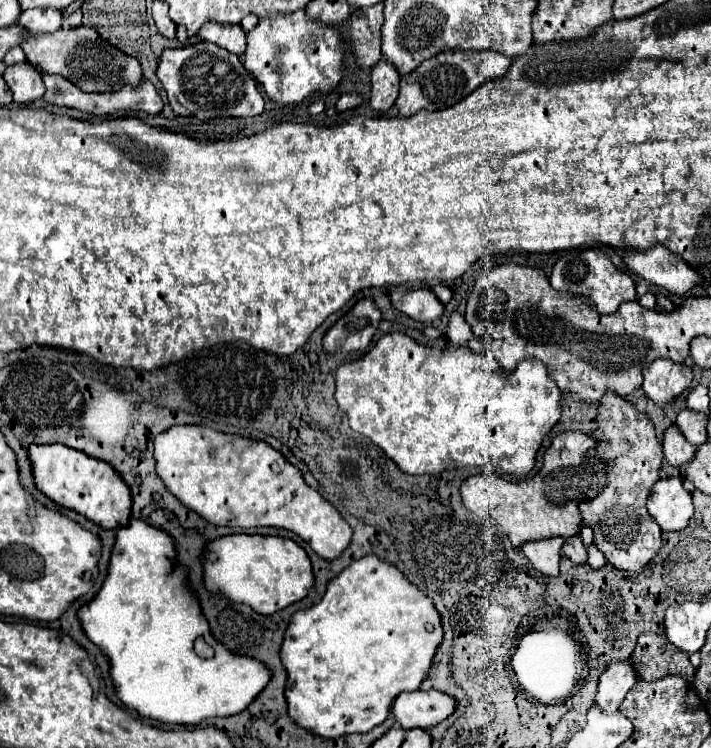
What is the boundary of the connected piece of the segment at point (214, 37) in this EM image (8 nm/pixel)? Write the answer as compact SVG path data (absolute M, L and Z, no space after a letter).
M210 21L210 23L204 23L204 27L200 27L198 37L202 41L216 43L218 47L224 47L226 51L238 57L246 51L246 33L240 25L220 25Z

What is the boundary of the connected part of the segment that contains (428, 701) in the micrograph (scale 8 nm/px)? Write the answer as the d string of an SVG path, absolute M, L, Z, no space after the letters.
M438 689L430 691L406 691L400 693L398 699L392 705L392 713L396 717L396 723L404 729L408 727L420 727L430 729L432 725L438 725L446 717L450 717L456 709L456 699L452 695L446 695Z

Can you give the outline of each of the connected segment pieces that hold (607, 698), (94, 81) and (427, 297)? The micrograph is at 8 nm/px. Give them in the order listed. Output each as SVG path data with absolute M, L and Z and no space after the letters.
M630 659L610 663L606 667L606 671L600 675L596 703L606 713L614 713L620 707L620 703L624 701L626 693L636 685L636 681L638 681L638 675L636 675L636 669L632 667Z
M76 27L76 29L58 29L54 33L44 33L44 35L34 35L28 33L26 39L22 41L22 51L26 55L26 61L34 65L36 69L48 73L48 75L62 75L64 79L76 83L86 93L104 93L104 91L114 91L120 89L122 85L138 85L142 81L142 69L140 63L134 57L124 55L110 43L102 41L94 29L88 27Z
M392 289L390 299L398 311L424 323L432 323L444 311L442 303L436 299L436 295L430 289L414 289L414 291Z

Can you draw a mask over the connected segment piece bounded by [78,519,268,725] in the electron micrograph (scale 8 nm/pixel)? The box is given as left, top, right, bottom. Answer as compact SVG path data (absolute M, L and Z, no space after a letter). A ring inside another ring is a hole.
M130 519L128 527L118 529L108 577L100 593L80 609L78 617L88 639L110 659L110 675L118 689L118 697L142 717L172 725L196 725L204 719L236 715L268 685L268 667L264 667L264 663L256 663L252 657L234 655L212 639L200 603L188 587L188 571L176 563L176 545L172 543L172 537L142 519ZM198 637L206 637L206 643L216 651L214 657L202 659L194 653L194 641Z

